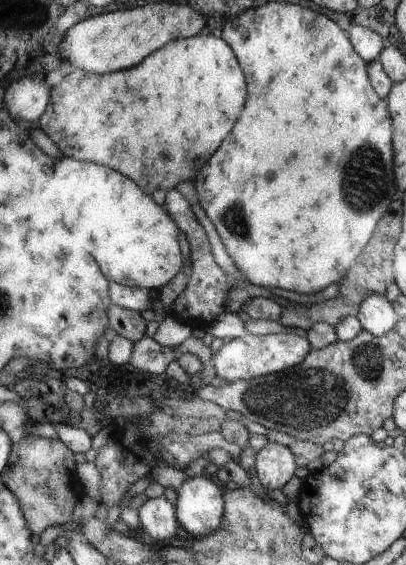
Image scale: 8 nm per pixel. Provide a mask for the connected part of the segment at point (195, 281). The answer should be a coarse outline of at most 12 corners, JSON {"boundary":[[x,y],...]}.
{"boundary":[[176,189],[165,209],[189,242],[192,272],[171,316],[207,331],[231,289],[207,233]]}

